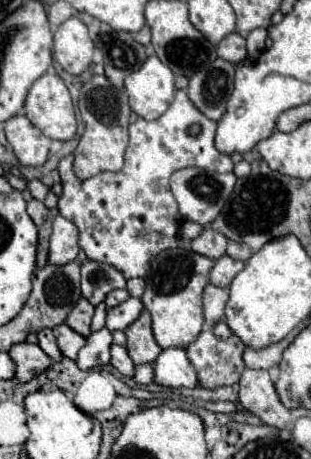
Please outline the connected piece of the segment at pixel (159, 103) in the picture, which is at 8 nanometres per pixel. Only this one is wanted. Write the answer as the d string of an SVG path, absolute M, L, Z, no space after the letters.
M151 55L139 71L133 71L125 79L125 91L129 95L131 109L143 119L157 119L167 111L175 97L173 71Z

